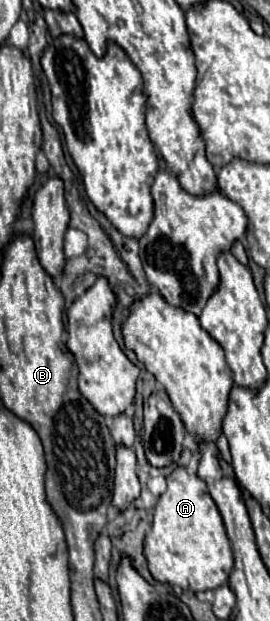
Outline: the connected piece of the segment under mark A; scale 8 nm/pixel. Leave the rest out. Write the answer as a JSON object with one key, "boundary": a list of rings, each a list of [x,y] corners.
{"boundary":[[[175,468],[167,476],[167,492],[163,492],[155,504],[153,526],[151,526],[151,532],[145,536],[143,554],[147,558],[151,576],[163,584],[181,586],[183,590],[199,592],[199,590],[215,590],[227,582],[229,572],[233,568],[231,544],[225,534],[221,514],[219,514],[213,498],[209,496],[205,482],[197,474],[189,474],[185,468]]]}

